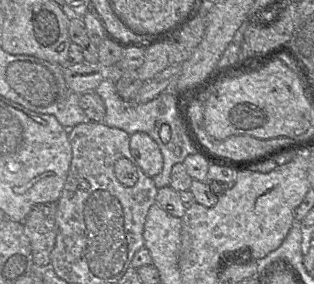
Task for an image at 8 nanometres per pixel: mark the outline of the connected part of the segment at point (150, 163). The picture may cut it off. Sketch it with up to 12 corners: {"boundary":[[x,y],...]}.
{"boundary":[[144,132],[129,136],[132,157],[150,178],[161,172],[163,157]]}

